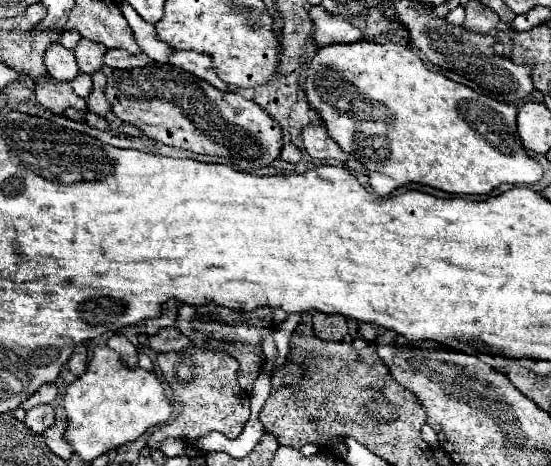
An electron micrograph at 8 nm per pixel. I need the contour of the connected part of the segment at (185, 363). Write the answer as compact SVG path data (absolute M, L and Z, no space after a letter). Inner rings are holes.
M189 346L183 352L159 354L157 364L165 374L169 392L177 394L175 400L181 404L181 412L167 424L161 424L149 436L149 448L155 450L157 442L165 438L183 438L191 444L195 438L213 430L225 434L227 438L241 434L245 422L249 420L249 394L237 384L237 358L229 356L227 352Z

